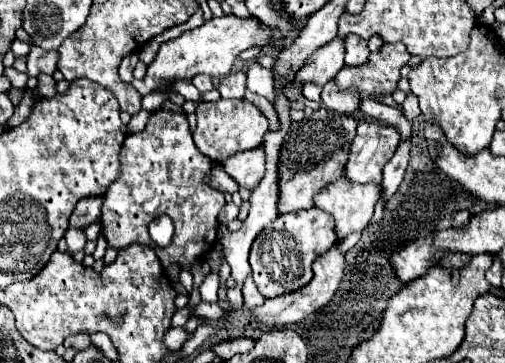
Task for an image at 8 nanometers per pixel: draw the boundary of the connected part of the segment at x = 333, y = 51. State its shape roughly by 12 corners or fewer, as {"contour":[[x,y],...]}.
{"contour":[[341,39],[319,47],[297,81],[325,85],[343,69]]}

